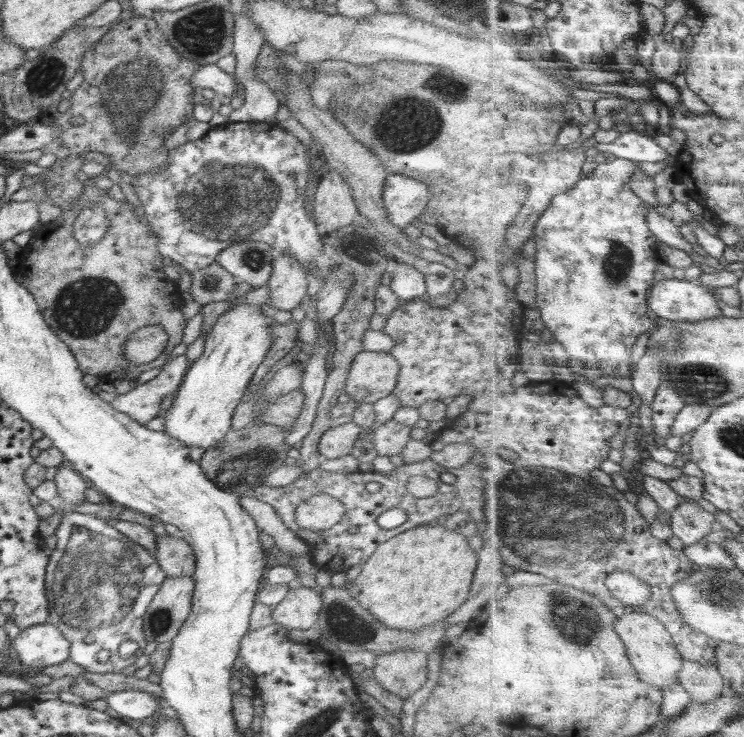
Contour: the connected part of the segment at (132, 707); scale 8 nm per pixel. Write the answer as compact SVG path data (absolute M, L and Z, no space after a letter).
M142 690L109 693L106 696L109 711L120 719L140 720L153 716L158 710L156 696Z

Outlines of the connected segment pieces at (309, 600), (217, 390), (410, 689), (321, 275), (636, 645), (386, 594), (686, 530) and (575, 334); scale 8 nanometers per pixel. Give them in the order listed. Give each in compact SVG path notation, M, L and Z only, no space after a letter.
M294 584L286 598L273 608L271 616L275 624L288 630L308 630L316 626L322 604L319 589Z
M238 302L228 312L218 315L206 337L203 354L191 363L172 405L162 414L166 434L188 448L217 448L232 429L234 408L242 402L253 374L270 351L270 323L272 320L258 306L246 302Z
M394 650L378 654L373 678L388 692L408 699L420 690L428 679L427 654L420 650Z
M228 122L221 126L214 126L206 132L203 138L200 138L196 142L186 142L186 144L175 147L169 151L170 164L160 170L158 174L144 174L144 176L138 176L130 181L139 200L142 202L144 215L148 219L148 223L152 225L154 234L157 237L158 249L160 254L166 258L171 258L174 262L184 266L189 272L194 270L201 270L206 265L212 265L216 263L216 257L224 248L232 246L237 239L241 240L260 240L264 244L268 244L275 252L282 252L286 256L292 256L294 260L298 260L302 264L302 268L305 270L305 274L308 276L315 273L320 284L324 282L335 272L338 263L332 257L326 255L329 253L328 244L324 244L324 236L326 233L320 229L320 227L308 217L306 209L304 209L304 198L306 194L307 181L309 179L310 166L313 166L312 155L309 150L304 147L292 134L279 128L277 125L273 125L266 122Z
M645 613L628 614L620 617L617 622L618 632L622 635L627 646L627 654L630 654L630 660L644 682L650 682L650 684L662 686L662 688L680 682L678 674L684 666L684 658L678 652L677 642L674 640L673 634L664 623Z
M422 524L382 542L372 557L362 565L360 574L351 580L352 587L349 591L362 608L388 628L418 630L426 624L444 620L462 602L466 602L476 567L477 554L468 546L466 538L445 530L443 525Z
M683 503L672 514L671 520L676 538L682 541L684 547L693 546L722 528L716 514L699 503Z
M616 158L612 162L604 162L582 180L572 190L559 194L554 198L550 205L550 210L546 210L546 214L540 218L538 226L535 230L535 242L537 243L536 254L536 273L537 273L537 291L535 293L535 302L540 308L541 318L547 324L554 334L554 338L559 340L565 347L567 352L580 358L586 362L588 368L599 368L605 375L609 376L634 376L636 368L633 368L632 358L634 358L634 348L640 340L642 334L652 332L656 327L656 323L648 318L648 290L651 290L652 284L656 284L656 268L661 259L658 257L659 245L658 240L661 240L650 230L648 224L648 203L642 200L630 186L632 175L640 169L634 160L624 158Z

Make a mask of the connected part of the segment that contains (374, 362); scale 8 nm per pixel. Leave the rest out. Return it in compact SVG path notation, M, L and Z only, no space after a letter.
M362 351L352 361L345 392L357 403L375 403L396 388L398 361L388 352Z

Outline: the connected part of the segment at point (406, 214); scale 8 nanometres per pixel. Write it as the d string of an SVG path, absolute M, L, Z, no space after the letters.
M398 173L387 175L382 202L388 212L388 222L403 229L414 218L425 217L426 208L433 202L428 186L419 178L410 178Z

